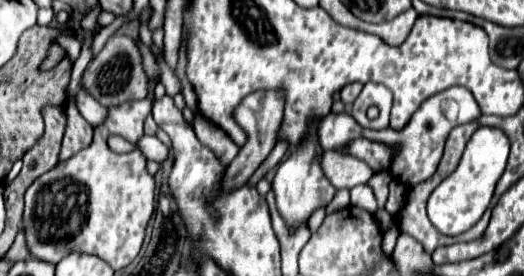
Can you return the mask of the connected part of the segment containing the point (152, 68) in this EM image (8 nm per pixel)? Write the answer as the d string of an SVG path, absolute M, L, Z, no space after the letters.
M138 42L138 46L140 46L140 50L142 50L142 56L144 56L144 70L146 70L146 74L152 78L152 76L160 76L160 68L158 68L158 64L156 64L156 60L152 60L152 54L150 54L150 50L142 44L142 42Z

